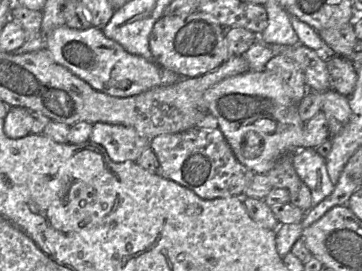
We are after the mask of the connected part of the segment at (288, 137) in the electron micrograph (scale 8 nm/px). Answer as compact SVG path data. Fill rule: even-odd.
M250 70L226 78L204 93L204 101L206 111L218 119L218 128L225 136L237 160L255 174L267 174L283 154L302 149L305 122L299 116L298 104L288 96L282 79L273 73L266 70Z

